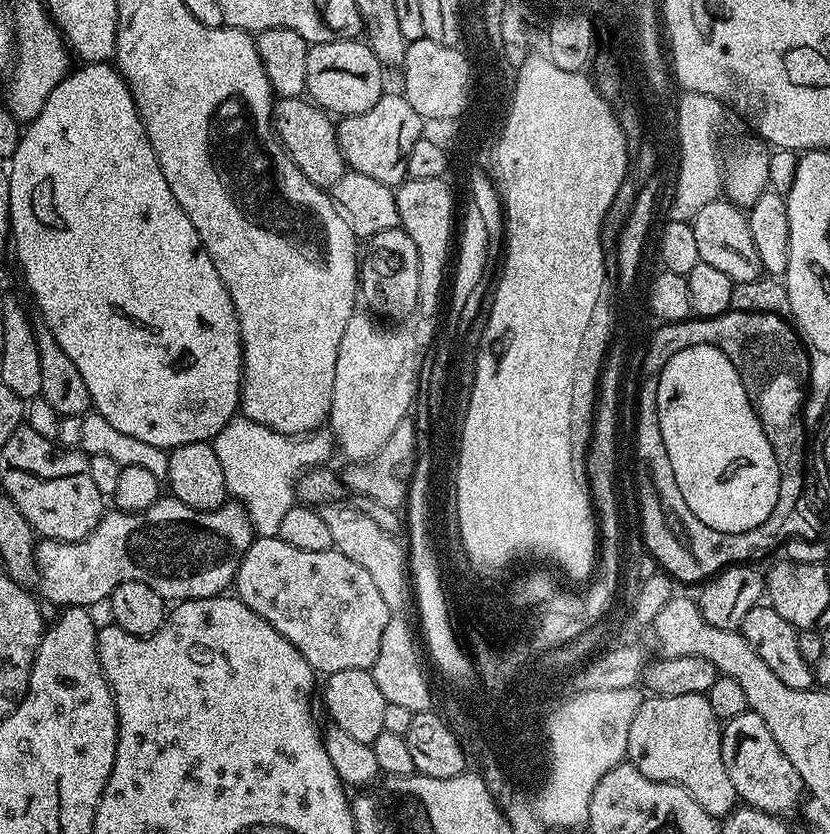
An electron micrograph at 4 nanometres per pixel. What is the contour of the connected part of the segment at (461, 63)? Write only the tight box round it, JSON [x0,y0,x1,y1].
[402,38,474,122]

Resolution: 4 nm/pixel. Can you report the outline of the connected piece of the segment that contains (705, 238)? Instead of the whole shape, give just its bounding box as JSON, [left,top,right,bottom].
[690,198,762,284]

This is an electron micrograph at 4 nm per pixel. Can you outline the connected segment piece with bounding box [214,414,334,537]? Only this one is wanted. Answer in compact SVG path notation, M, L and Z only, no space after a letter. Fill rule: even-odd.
M242 414L234 415L216 436L214 447L222 466L227 495L243 504L257 537L280 535L283 515L297 503L296 482L310 468L321 467L334 452L331 431L305 432L303 436L287 436L270 430Z

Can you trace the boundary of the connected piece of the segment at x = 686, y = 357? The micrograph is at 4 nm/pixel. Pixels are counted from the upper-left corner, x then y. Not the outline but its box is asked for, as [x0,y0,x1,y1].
[656,343,780,532]

